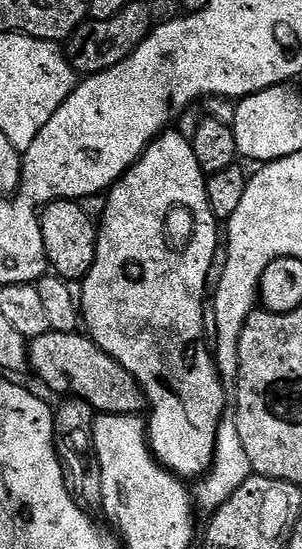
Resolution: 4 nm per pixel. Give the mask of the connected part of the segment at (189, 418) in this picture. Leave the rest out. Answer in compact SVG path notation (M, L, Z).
M167 131L161 133L154 142L142 152L140 159L114 185L110 186L107 196L107 209L100 218L98 225L98 246L96 259L88 271L86 280L80 285L80 317L84 322L85 332L89 338L107 352L114 360L118 360L138 381L145 393L145 404L148 406L148 440L154 456L170 470L171 473L183 478L201 478L214 462L216 451L216 435L218 424L227 416L226 389L227 382L222 380L214 362L211 346L208 344L208 267L212 263L212 255L220 248L220 223L212 215L212 207L208 203L206 190L207 174L203 173L196 159L192 141L180 132Z

